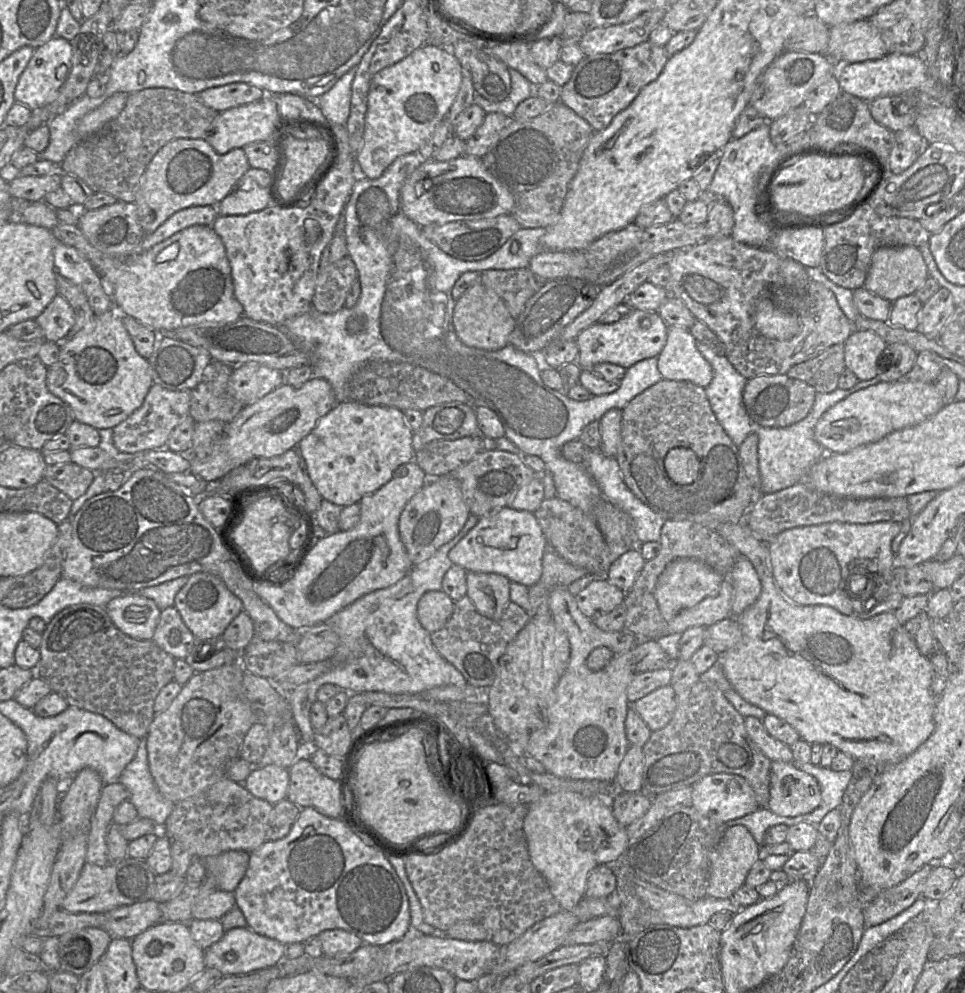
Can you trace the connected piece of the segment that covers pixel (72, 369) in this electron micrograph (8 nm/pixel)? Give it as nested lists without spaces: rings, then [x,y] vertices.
[[[115,307],[94,317],[94,320],[75,336],[62,341],[58,361],[47,367],[48,390],[70,406],[76,421],[90,425],[97,430],[113,429],[124,421],[142,405],[152,384],[149,362],[135,350],[133,341],[123,324],[122,315]]]

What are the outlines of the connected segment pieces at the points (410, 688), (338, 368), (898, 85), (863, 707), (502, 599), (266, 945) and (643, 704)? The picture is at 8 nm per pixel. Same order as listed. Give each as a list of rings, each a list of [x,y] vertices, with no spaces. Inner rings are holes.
[[[470,514],[458,535],[442,545],[429,559],[413,566],[397,583],[363,595],[325,621],[339,637],[339,644],[330,658],[332,669],[314,680],[282,691],[296,722],[302,755],[315,748],[310,709],[317,701],[317,691],[325,684],[334,684],[348,693],[375,691],[404,694],[421,694],[434,687],[467,684],[460,671],[439,654],[430,634],[421,626],[417,604],[426,592],[442,590],[443,577],[453,565],[449,551],[478,521],[479,517]]]
[[[418,152],[402,155],[396,158],[379,178],[362,177],[355,181],[343,215],[347,255],[356,266],[357,278],[361,285],[361,294],[356,305],[352,308],[343,307],[332,314],[321,313],[310,308],[278,327],[281,331],[285,331],[297,348],[307,354],[313,377],[323,378],[329,382],[337,402],[348,401],[346,385],[353,373],[370,361],[406,362],[450,379],[476,401],[474,409],[481,405],[497,414],[505,430],[504,436],[520,449],[522,455],[537,456],[545,463],[546,472],[550,473],[554,480],[558,498],[569,502],[593,518],[593,509],[603,498],[602,492],[581,463],[568,461],[562,456],[561,448],[569,441],[578,440],[583,429],[591,422],[600,421],[607,411],[613,408],[622,410],[634,397],[662,380],[657,357],[641,360],[627,368],[616,391],[605,395],[592,395],[585,401],[576,401],[570,399],[565,391],[556,391],[544,384],[541,378],[544,366],[538,355],[525,353],[510,344],[495,351],[463,344],[453,326],[456,302],[452,296],[452,288],[457,279],[465,272],[481,273],[485,270],[528,268],[531,258],[545,251],[541,238],[546,234],[547,229],[521,228],[496,252],[483,260],[463,261],[451,257],[427,239],[422,233],[422,227],[407,218],[401,209],[401,188],[422,162]],[[514,242],[519,245],[516,254],[510,252]],[[355,317],[363,317],[365,327],[360,333],[351,334],[347,331],[346,324],[349,319]]]
[[[887,54],[880,59],[843,64],[837,68],[840,89],[866,102],[885,96],[901,95],[921,83],[926,65],[918,55]]]
[[[744,521],[742,523],[722,523],[717,527],[716,532],[733,545],[740,555],[749,559],[762,583],[762,591],[756,602],[740,616],[734,617],[741,627],[742,639],[733,648],[721,654],[719,660],[726,679],[743,699],[763,709],[767,714],[775,715],[789,723],[800,737],[810,745],[831,744],[855,760],[864,760],[875,764],[878,767],[878,773],[883,768],[893,765],[913,753],[930,737],[935,728],[934,710],[937,697],[931,691],[935,672],[929,659],[920,653],[915,640],[910,637],[905,627],[898,622],[894,612],[884,612],[872,618],[862,618],[844,615],[826,605],[804,606],[795,604],[785,598],[775,581],[767,542],[757,537]]]
[[[467,572],[467,596],[479,614],[499,620],[510,602],[510,580],[496,573]]]
[[[233,928],[217,943],[205,950],[206,968],[219,970],[224,977],[245,975],[280,963],[285,958],[285,945],[275,939],[257,934],[250,928]]]
[[[668,684],[636,700],[631,707],[651,731],[657,731],[664,728],[672,719],[676,709],[676,696],[675,689]]]

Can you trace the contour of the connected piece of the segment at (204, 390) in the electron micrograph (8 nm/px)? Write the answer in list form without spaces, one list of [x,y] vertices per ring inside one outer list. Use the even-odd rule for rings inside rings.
[[[211,360],[203,371],[202,379],[190,391],[188,415],[195,423],[218,420],[230,423],[244,407],[227,392],[227,383],[233,366]]]

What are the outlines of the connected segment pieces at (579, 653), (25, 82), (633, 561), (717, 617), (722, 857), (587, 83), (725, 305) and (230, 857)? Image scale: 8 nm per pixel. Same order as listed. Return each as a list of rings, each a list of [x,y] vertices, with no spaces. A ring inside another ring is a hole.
[[[557,585],[550,590],[548,605],[555,625],[568,638],[570,656],[567,667],[551,694],[547,723],[531,734],[524,753],[534,757],[544,766],[546,772],[557,777],[615,782],[618,767],[631,745],[625,731],[625,720],[630,707],[627,687],[637,674],[633,671],[631,650],[639,639],[626,629],[608,632],[598,628],[592,618],[586,617],[580,611],[575,596],[569,592],[567,586]],[[601,646],[608,647],[612,651],[612,657],[600,670],[590,670],[586,665],[586,659],[592,650]]]
[[[57,36],[37,47],[26,68],[20,75],[14,98],[17,103],[24,104],[31,110],[40,109],[53,102],[59,94],[71,70],[71,43]]]
[[[633,546],[612,562],[606,572],[607,581],[628,592],[645,564],[637,546]]]
[[[724,579],[719,591],[667,621],[666,633],[683,633],[693,626],[707,627],[732,616],[733,586]]]
[[[742,825],[727,827],[710,856],[707,896],[721,899],[733,898],[735,891],[745,884],[752,866],[761,858],[761,847],[748,828]]]
[[[648,40],[634,47],[625,48],[611,54],[585,56],[574,67],[570,80],[562,86],[560,102],[585,119],[594,131],[603,130],[619,112],[632,103],[643,87],[657,79],[667,60],[668,57],[664,47],[656,46]]]
[[[731,236],[707,238],[704,241],[672,250],[673,257],[668,263],[671,272],[670,294],[681,299],[693,314],[703,321],[724,343],[725,356],[733,367],[746,379],[759,375],[786,374],[795,364],[816,357],[828,347],[844,343],[855,330],[841,308],[832,291],[819,282],[811,280],[800,309],[800,331],[789,340],[775,340],[764,337],[754,325],[754,308],[758,299],[763,296],[773,274],[778,272],[779,257],[765,247],[749,246],[735,241]]]
[[[232,850],[215,856],[201,858],[207,877],[215,880],[217,888],[226,892],[234,892],[243,879],[250,853]]]

